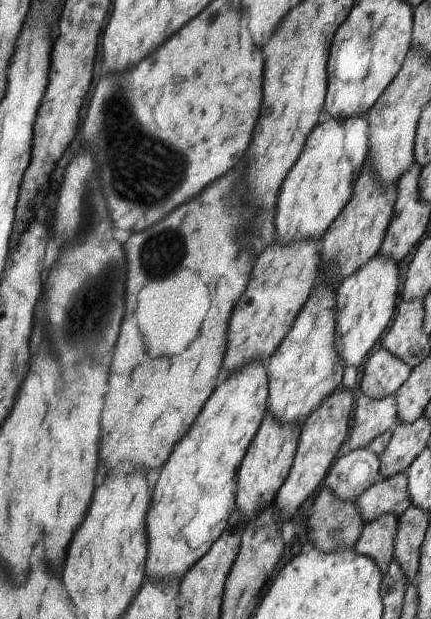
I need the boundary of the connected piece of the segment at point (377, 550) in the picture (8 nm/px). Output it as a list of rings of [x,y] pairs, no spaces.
[[[389,514],[380,516],[373,522],[366,522],[352,547],[354,553],[371,559],[381,575],[393,559],[393,539],[397,525],[398,519]]]

